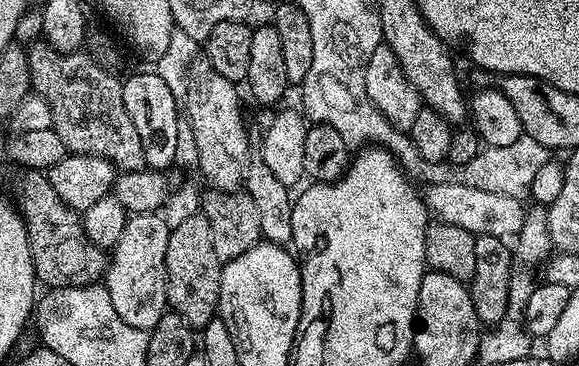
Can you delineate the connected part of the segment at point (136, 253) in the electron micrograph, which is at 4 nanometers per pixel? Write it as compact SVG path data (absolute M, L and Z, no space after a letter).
M160 214L152 215L129 215L125 221L123 233L119 233L117 244L111 248L111 254L107 259L107 266L103 276L103 286L107 289L107 293L111 297L111 305L115 305L115 313L119 313L119 317L123 317L123 321L127 321L127 325L135 325L135 329L150 332L155 325L159 325L159 317L163 317L167 310L167 300L165 297L165 262L167 261L167 241L169 240L170 229L165 224Z

